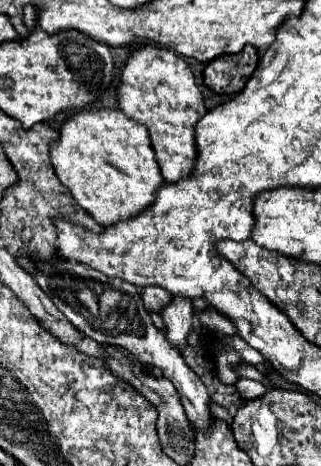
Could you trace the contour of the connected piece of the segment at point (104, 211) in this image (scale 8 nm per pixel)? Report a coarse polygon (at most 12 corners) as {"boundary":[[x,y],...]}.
{"boundary":[[78,110],[50,158],[98,224],[132,218],[164,178],[148,130]]}

